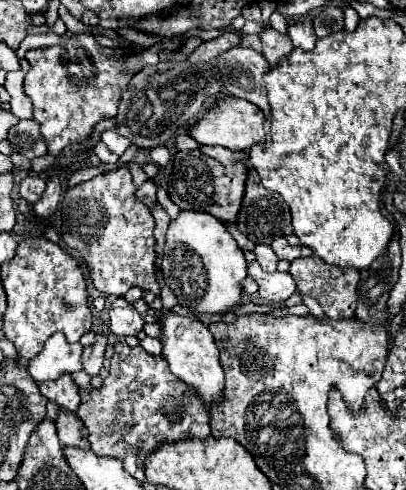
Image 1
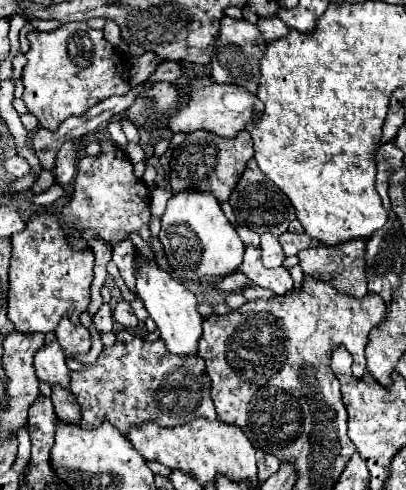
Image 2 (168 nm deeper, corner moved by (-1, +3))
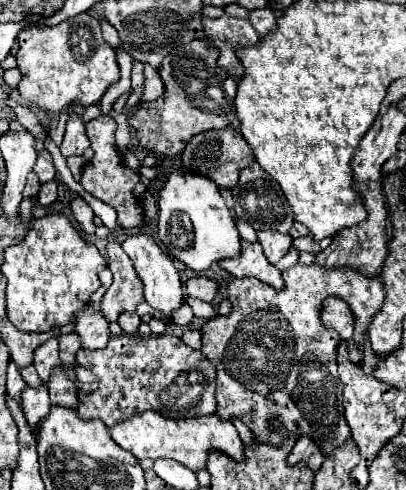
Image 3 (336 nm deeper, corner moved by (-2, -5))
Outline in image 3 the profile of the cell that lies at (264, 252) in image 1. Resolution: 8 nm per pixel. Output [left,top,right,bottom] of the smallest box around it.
[257,232,293,264]

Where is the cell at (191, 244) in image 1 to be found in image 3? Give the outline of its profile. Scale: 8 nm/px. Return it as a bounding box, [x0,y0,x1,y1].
[157,172,241,274]

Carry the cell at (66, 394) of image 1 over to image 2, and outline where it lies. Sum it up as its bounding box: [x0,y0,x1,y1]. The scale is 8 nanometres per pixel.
[34,340,70,386]

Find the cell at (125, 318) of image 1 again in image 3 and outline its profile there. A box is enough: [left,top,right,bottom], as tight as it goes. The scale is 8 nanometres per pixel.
[117,312,141,334]

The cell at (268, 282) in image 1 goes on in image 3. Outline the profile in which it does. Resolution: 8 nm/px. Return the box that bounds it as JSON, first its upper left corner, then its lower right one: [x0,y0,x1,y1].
[219,240,283,290]

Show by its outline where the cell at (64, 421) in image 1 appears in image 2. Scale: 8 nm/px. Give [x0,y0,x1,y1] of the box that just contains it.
[52,386,80,424]

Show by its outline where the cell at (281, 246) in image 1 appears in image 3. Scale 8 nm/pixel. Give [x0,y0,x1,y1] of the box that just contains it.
[293,236,321,254]

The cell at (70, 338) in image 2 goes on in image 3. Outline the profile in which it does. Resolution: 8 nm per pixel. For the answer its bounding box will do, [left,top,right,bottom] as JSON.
[75,306,109,350]

